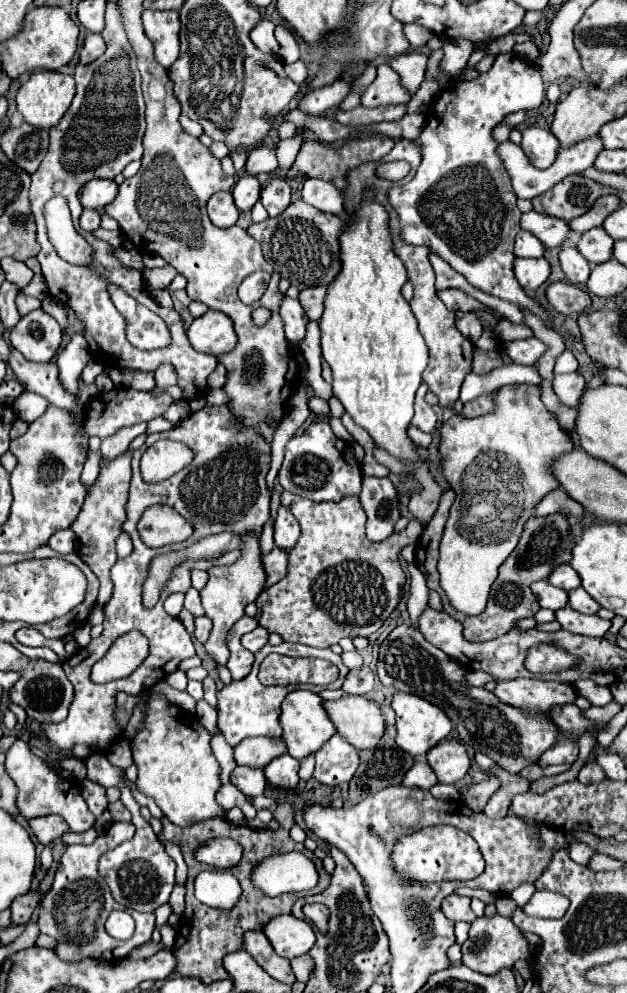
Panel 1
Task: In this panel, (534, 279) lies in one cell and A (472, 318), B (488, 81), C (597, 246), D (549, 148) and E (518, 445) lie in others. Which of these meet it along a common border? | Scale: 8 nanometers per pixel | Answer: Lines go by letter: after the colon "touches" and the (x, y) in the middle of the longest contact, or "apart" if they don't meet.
A: apart
B: touches (517, 280)
C: apart
D: apart
E: apart

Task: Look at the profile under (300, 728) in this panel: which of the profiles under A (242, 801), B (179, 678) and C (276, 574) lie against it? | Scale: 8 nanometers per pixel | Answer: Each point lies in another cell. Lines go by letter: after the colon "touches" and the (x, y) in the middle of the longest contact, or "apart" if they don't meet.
A: apart
B: apart
C: apart

